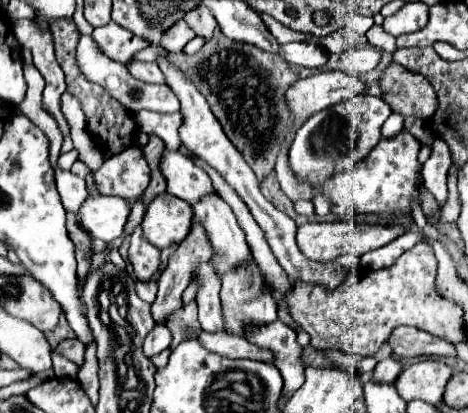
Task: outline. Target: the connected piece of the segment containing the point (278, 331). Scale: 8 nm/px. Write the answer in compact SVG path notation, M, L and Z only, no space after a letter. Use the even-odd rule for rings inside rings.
M281 320L263 324L263 326L247 326L245 338L261 348L269 348L275 354L275 366L279 368L285 388L283 396L293 394L305 382L303 366L301 366L301 346L297 344L297 334Z

